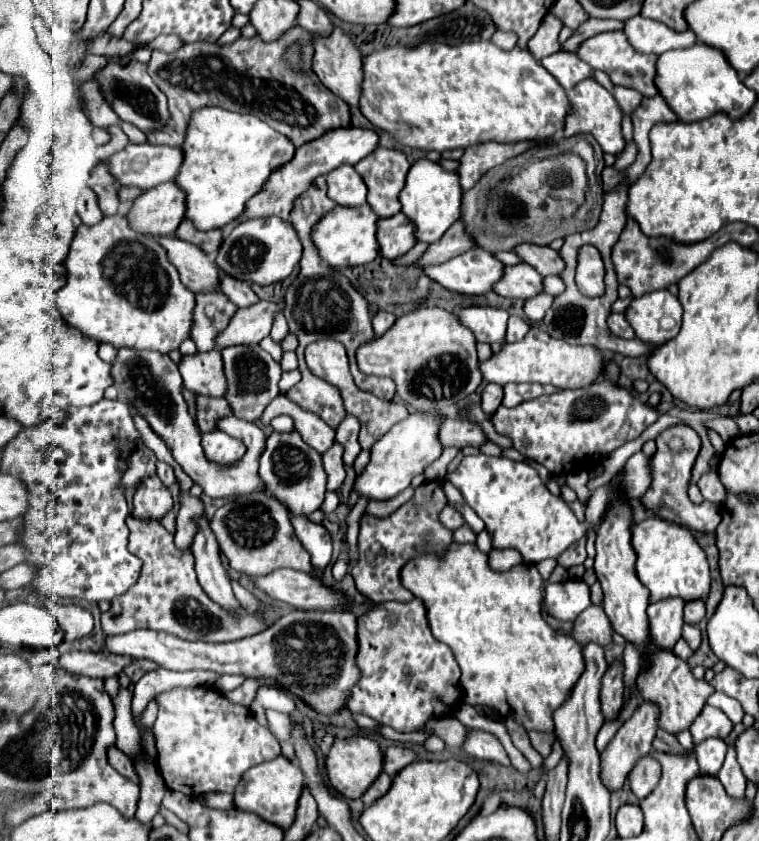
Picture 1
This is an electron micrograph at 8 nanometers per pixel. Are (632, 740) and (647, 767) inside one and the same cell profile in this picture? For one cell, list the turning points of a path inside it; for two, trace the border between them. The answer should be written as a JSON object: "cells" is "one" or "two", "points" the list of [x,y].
{"cells":"two","points":[[628,779],[630,772],[638,763],[638,760],[641,760],[643,757],[651,755]]}

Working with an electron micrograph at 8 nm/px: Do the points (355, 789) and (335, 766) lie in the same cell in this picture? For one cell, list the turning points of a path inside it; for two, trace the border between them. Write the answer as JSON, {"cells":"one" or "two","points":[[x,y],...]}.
{"cells":"one","points":[[345,778]]}

